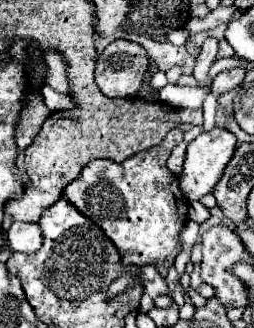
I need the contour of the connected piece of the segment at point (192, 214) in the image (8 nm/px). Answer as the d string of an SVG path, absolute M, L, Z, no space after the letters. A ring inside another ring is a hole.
M191 203L191 205L189 205L189 219L191 219L191 221L203 223L203 221L207 221L209 217L211 217L211 213L209 213L209 209L207 209L205 205L201 205L201 203Z

